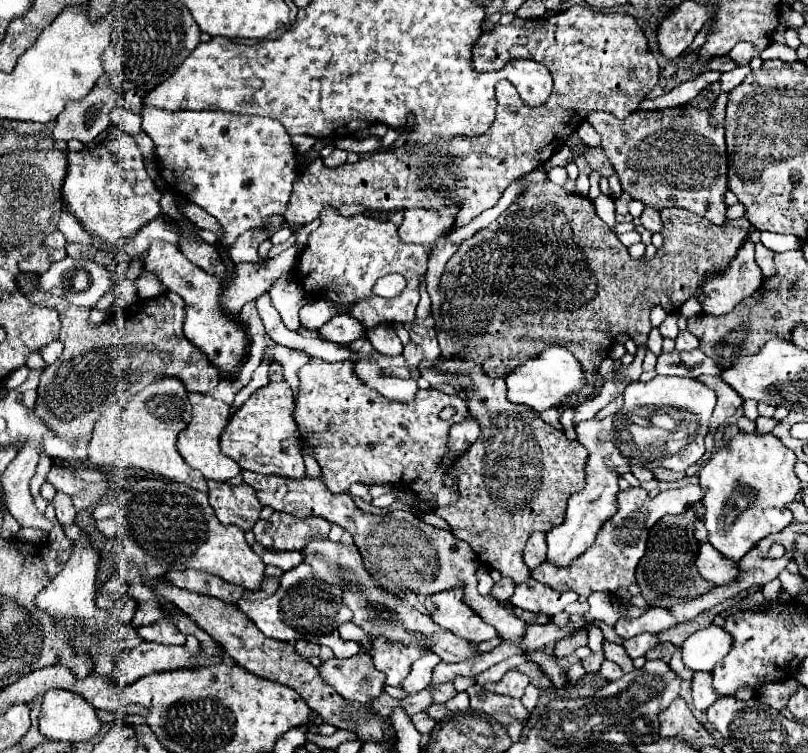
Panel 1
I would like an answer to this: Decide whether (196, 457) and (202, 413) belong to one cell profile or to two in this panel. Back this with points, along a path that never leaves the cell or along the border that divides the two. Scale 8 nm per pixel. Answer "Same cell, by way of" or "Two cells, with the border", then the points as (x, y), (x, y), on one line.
Same cell, by way of (201, 435)

